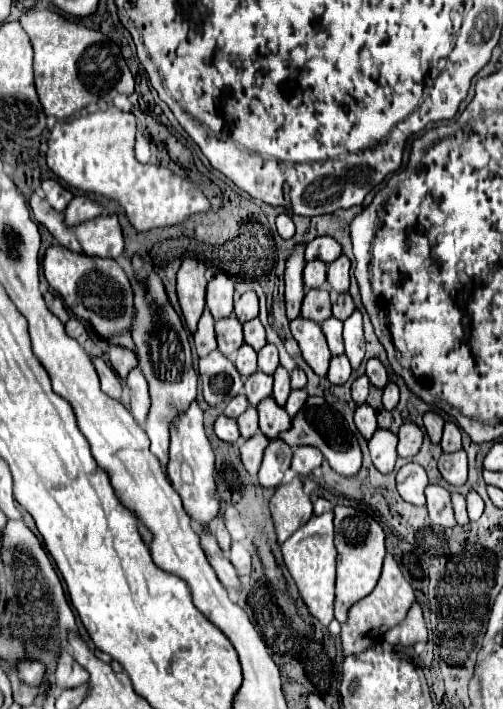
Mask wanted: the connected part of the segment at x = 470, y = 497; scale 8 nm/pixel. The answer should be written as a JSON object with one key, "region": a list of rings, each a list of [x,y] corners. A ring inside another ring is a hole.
{"region":[[[470,491],[470,493],[466,495],[466,504],[470,521],[476,521],[476,519],[482,515],[482,511],[484,511],[484,501],[482,501],[482,497],[480,497],[476,491]]]}

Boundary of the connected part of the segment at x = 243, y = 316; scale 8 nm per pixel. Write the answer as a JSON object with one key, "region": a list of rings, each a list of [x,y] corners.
{"region":[[[254,291],[242,293],[234,301],[234,313],[242,323],[248,321],[248,319],[254,319],[258,315],[258,297],[256,297],[256,293]]]}

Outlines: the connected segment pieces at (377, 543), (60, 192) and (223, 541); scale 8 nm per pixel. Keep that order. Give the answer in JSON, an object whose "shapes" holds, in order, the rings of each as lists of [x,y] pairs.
{"shapes":[[[[334,507],[334,527],[336,527],[336,549],[338,549],[338,577],[336,577],[336,603],[334,617],[344,623],[348,611],[362,597],[370,595],[378,583],[384,559],[384,531],[382,527],[364,511],[354,507]]],[[[46,179],[46,181],[42,181],[42,191],[46,193],[48,203],[50,203],[56,211],[64,211],[64,209],[68,207],[70,199],[72,199],[72,193],[70,193],[66,187],[62,187],[56,179]]],[[[222,519],[218,521],[218,527],[216,527],[216,533],[214,533],[214,535],[216,535],[216,539],[218,539],[220,549],[222,549],[222,551],[228,551],[228,549],[230,549],[230,535],[228,535]]]]}

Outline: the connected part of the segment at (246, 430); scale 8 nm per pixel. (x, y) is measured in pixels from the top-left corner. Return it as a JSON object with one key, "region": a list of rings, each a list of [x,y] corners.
{"region":[[[250,405],[236,421],[238,421],[238,427],[240,427],[242,439],[250,439],[252,435],[258,433],[258,411],[256,411],[256,407]]]}

